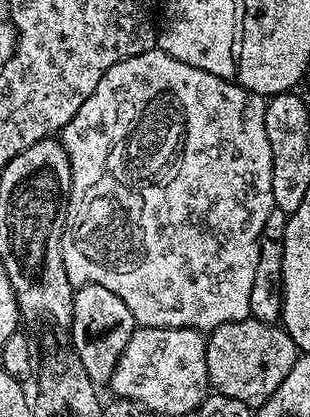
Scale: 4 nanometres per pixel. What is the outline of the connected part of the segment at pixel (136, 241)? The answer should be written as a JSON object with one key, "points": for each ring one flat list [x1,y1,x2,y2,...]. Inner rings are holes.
{"points":[[160,50,144,52,127,58,99,78,99,86,79,106,75,118,61,129,59,139,69,159,69,190,65,206,65,229,61,239,63,266,74,286,98,284,119,294,131,310,134,321,142,328,197,328,206,334,227,322,250,319,251,294,258,287,257,267,261,264,264,223,273,210,271,190,271,142,267,142,265,105,262,97,254,96,231,80,224,80,207,70,192,68,179,58,171,58]]}

